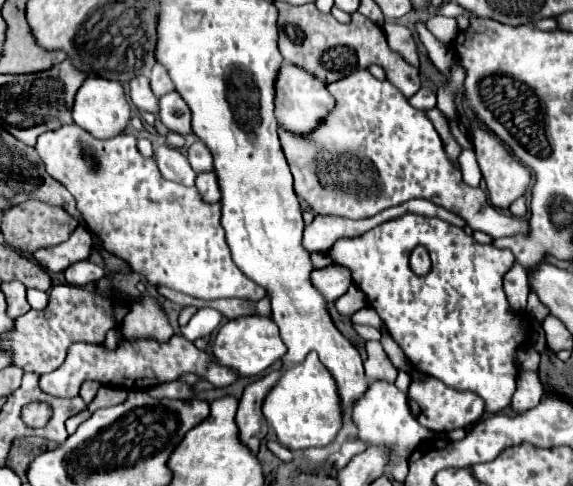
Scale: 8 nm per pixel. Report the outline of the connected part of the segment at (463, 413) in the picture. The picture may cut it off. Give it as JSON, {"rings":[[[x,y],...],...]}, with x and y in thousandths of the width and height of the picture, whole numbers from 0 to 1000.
{"rings":[[[740,774],[736,782],[719,782],[712,802],[712,827],[726,864],[740,881],[764,893],[782,893],[785,885],[813,881],[845,856],[845,823],[834,811],[789,802],[785,794],[775,794],[775,786],[768,786],[764,778],[750,778],[750,774]]]}

